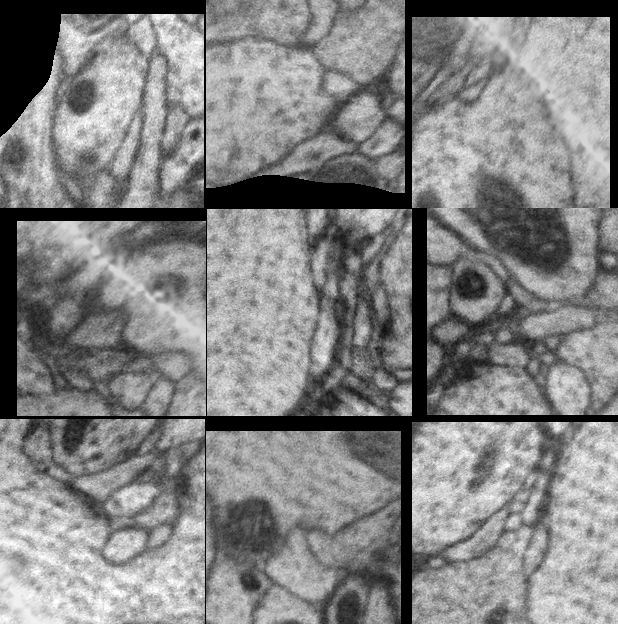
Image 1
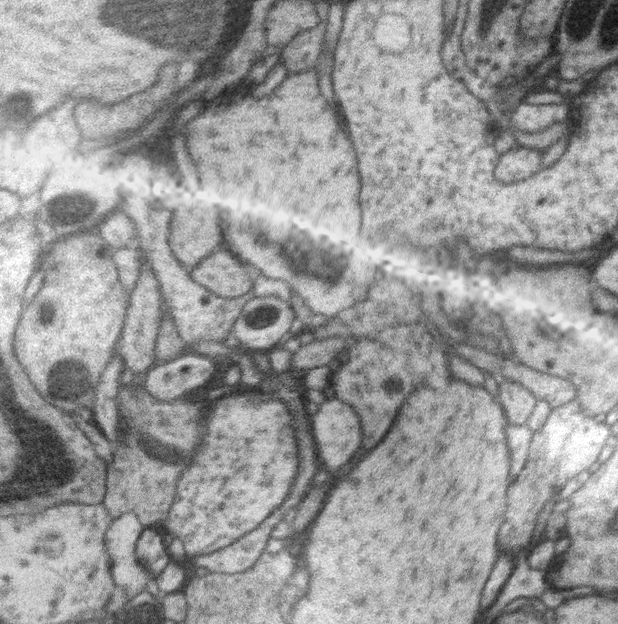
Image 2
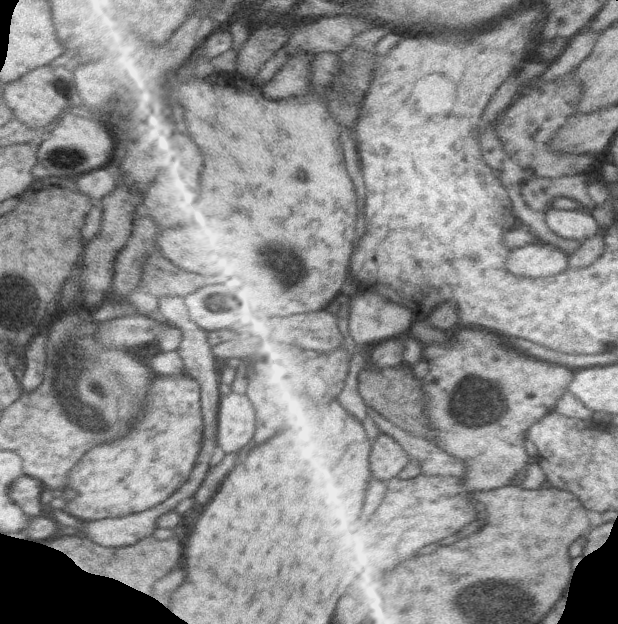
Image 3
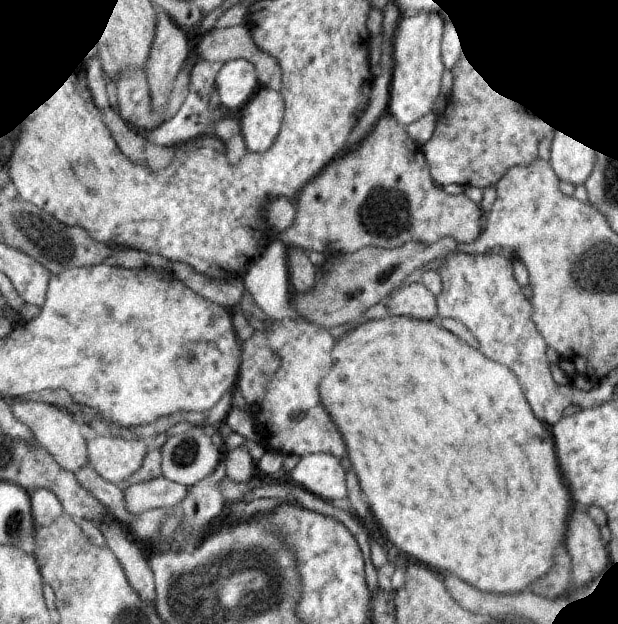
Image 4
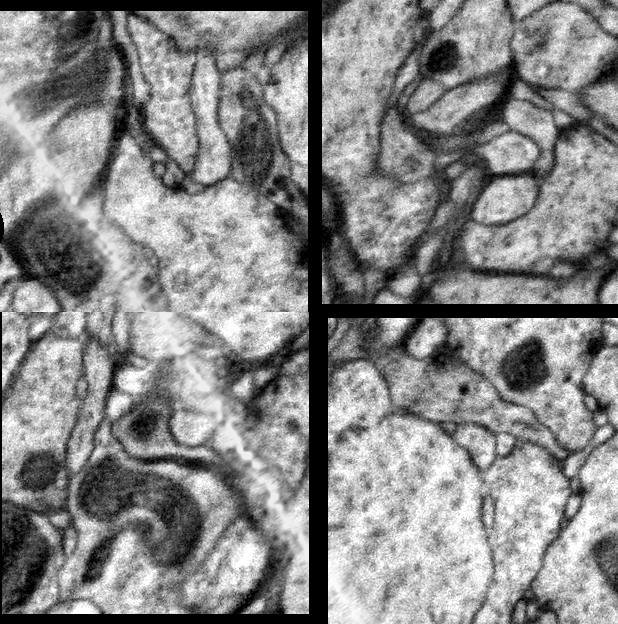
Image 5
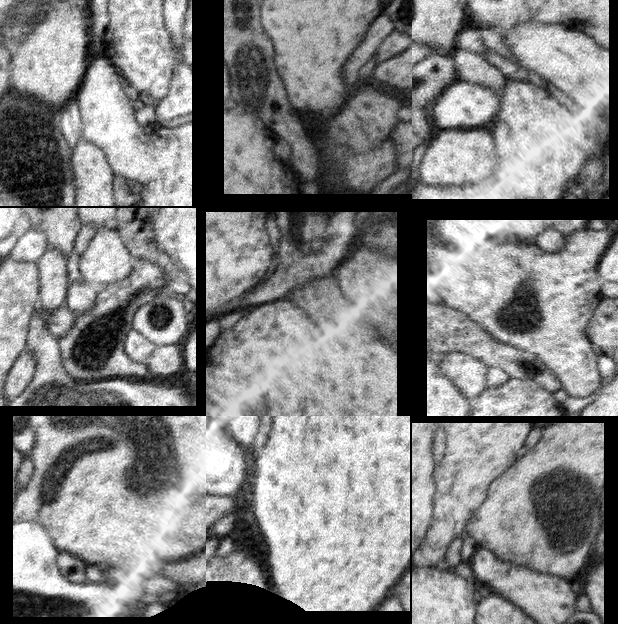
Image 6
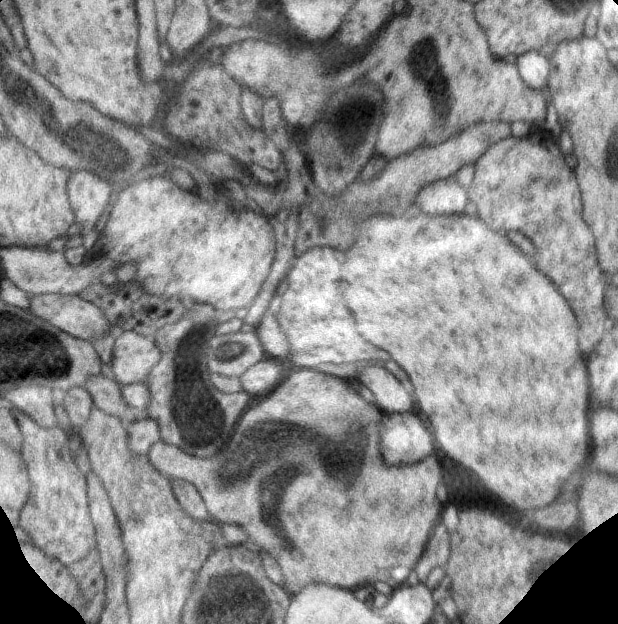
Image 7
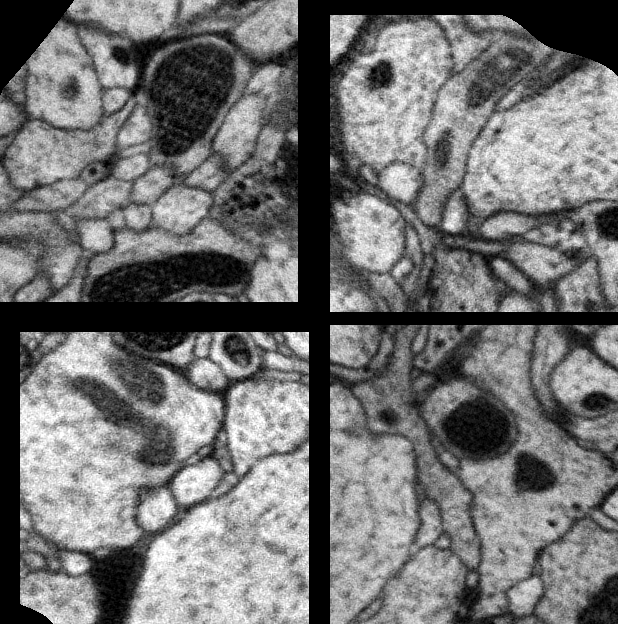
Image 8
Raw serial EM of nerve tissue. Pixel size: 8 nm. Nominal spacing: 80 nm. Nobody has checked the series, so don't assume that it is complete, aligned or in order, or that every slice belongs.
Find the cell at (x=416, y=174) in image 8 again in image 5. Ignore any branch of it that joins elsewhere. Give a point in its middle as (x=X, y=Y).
(x=213, y=164)

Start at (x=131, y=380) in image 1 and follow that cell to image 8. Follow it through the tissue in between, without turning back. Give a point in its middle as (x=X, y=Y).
(x=429, y=531)

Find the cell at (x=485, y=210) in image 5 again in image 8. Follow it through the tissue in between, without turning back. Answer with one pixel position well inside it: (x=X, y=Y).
(x=581, y=383)

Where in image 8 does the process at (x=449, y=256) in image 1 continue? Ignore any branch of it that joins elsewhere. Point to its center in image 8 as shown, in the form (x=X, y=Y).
(x=180, y=209)

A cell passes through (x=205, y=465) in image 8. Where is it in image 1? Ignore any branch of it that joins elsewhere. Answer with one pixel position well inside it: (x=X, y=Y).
(x=566, y=387)

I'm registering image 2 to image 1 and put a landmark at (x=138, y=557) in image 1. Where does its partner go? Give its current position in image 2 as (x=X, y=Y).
(x=524, y=183)

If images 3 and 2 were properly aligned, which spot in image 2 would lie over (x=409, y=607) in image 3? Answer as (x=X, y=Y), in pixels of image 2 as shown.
(x=584, y=533)

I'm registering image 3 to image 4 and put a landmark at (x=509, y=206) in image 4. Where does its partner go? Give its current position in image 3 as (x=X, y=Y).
(x=536, y=502)

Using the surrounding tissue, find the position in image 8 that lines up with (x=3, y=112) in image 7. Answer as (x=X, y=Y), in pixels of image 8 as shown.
(x=451, y=89)

